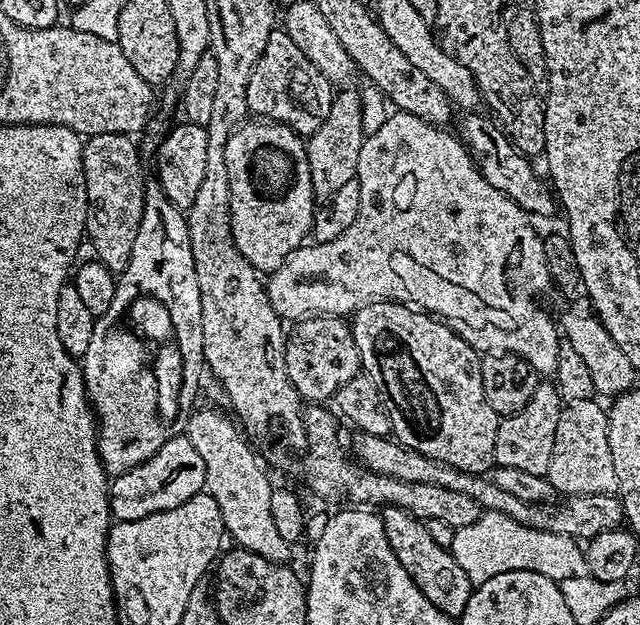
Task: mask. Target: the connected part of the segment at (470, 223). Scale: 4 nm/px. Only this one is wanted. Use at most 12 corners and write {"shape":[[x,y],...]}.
{"shape":[[441,125],[360,148],[360,216],[265,283],[283,319],[405,302],[540,376],[543,235]]}

